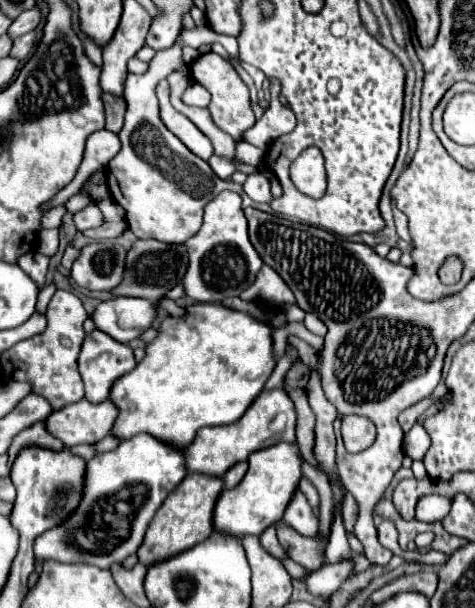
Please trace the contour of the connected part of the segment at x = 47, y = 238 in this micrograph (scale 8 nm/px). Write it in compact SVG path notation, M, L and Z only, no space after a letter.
M43 229L37 235L36 250L43 255L55 255L59 247L59 229Z

